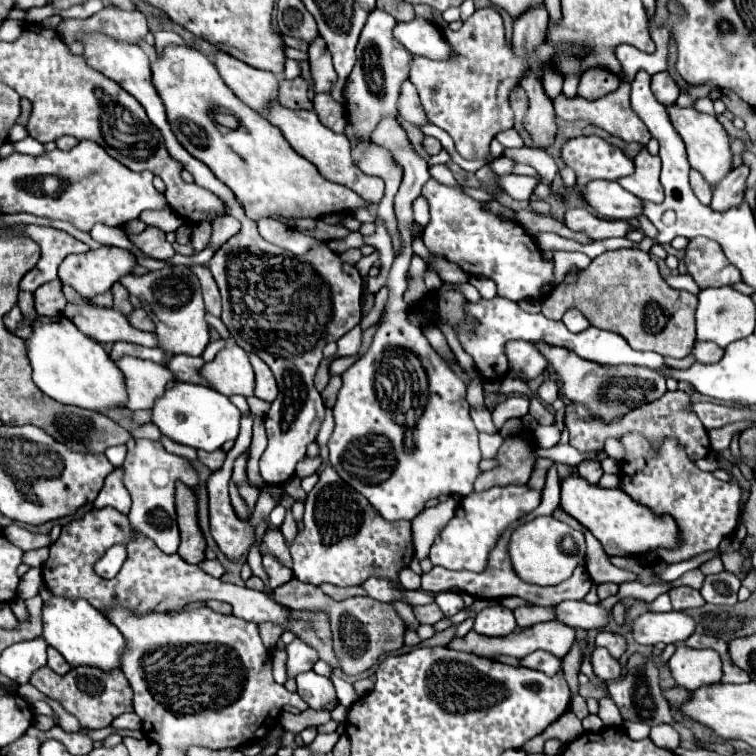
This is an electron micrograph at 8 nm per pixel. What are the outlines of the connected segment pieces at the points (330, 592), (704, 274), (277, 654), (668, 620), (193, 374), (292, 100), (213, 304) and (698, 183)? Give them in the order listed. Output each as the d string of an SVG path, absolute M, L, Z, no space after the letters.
M327 584L327 596L333 598L333 600L345 600L345 598L351 598L351 596L365 596L367 592L359 586L359 588L337 588L337 586L331 586Z
M708 238L689 240L683 262L687 274L693 276L697 286L703 290L741 282L741 272L727 260L721 246Z
M275 650L273 652L273 676L277 684L285 684L287 674L285 674L285 650Z
M645 612L633 622L635 640L639 644L647 644L647 646L655 646L659 642L663 642L663 644L679 644L679 642L685 642L693 632L695 632L695 622L685 612L663 612L663 614Z
M173 356L169 360L169 370L181 380L181 382L191 382L191 384L203 384L211 386L203 376L201 376L201 366L205 364L203 358L193 358L193 356Z
M295 78L295 80L281 80L279 82L279 104L291 110L309 110L313 108L309 100L309 84L305 78Z
M195 264L195 266L189 266L193 270L193 274L199 278L201 282L201 290L203 290L203 300L205 300L205 310L211 312L213 316L219 316L221 314L221 296L219 296L219 288L209 272L207 266L203 264Z
M691 170L691 188L703 204L711 202L711 186L705 182L705 178L701 178L701 174L697 174L697 170Z

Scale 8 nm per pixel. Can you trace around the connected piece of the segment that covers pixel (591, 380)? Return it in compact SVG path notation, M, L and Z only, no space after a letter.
M537 342L537 346L549 360L549 364L555 368L557 376L561 378L563 394L575 404L585 404L591 410L591 414L601 420L615 420L627 414L629 410L645 402L653 402L661 398L661 394L665 394L665 376L661 372L649 370L645 366L627 366L627 364L603 366L597 362L583 360L565 348L549 346L545 342Z

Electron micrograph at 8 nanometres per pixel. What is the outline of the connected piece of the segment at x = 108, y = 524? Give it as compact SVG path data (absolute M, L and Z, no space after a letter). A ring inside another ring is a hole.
M103 508L87 512L81 520L75 520L69 526L65 526L61 530L59 540L51 544L51 554L47 562L41 566L45 586L55 596L73 600L83 598L91 602L99 612L115 604L131 606L141 612L175 612L189 602L207 602L215 598L221 602L229 602L233 606L233 614L247 622L289 622L289 608L277 604L271 596L265 596L259 590L249 590L245 586L241 588L235 584L221 582L219 578L213 578L207 572L203 572L199 566L187 564L179 554L163 554L151 540L143 536L131 540L129 534L129 518L119 514L117 510ZM115 544L127 546L127 560L115 578L99 578L93 566L105 554L105 550Z

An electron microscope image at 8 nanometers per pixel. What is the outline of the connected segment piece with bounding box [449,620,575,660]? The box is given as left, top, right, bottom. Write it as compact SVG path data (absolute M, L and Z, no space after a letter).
M553 620L553 622L541 622L541 624L535 624L535 626L529 626L529 628L515 628L513 634L505 636L505 638L485 638L485 636L479 636L477 632L469 632L465 638L455 638L451 640L449 648L453 650L463 650L463 652L473 652L473 654L481 654L481 656L495 656L495 654L507 654L507 656L515 656L515 658L523 658L535 650L545 650L553 656L557 656L559 660L563 660L571 646L575 642L575 630Z

